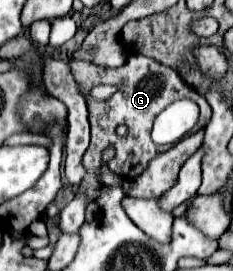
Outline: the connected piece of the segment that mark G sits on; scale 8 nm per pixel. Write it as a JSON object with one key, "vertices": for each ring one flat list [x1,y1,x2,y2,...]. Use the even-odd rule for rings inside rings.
{"vertices":[[131,54,127,58,127,62,119,68,103,68,103,66,95,66,83,60,73,60,69,64,75,82,79,84,81,94,87,100,87,108,89,108,89,124,91,124,91,144,83,156,83,168,89,176,89,180,81,180,77,190,83,190,89,198,89,202,93,202,99,194,99,188,103,186,97,176,101,172,101,152,109,146,115,144,117,146,117,156,113,160,109,160,109,170,121,178,127,178,127,182,135,180,145,168,147,164,161,154,167,146,157,146,151,140,151,128,153,128,153,120,155,116,165,110,165,106,169,106,175,100,181,98,189,98,195,104,199,104,199,120,195,124,195,132,203,130,207,126,207,120,211,120,211,106,207,104,207,100,203,96,199,96,195,90,191,90,187,84,183,84,183,80,179,78,179,74,175,74,171,68,165,68,161,64,157,64,155,60,141,56,141,54],[157,68,157,70,155,70],[97,84,113,84,119,86,119,90,107,100,107,102,97,102,89,96,89,88,97,86],[119,124,127,126,127,136,117,136,115,128]]}

